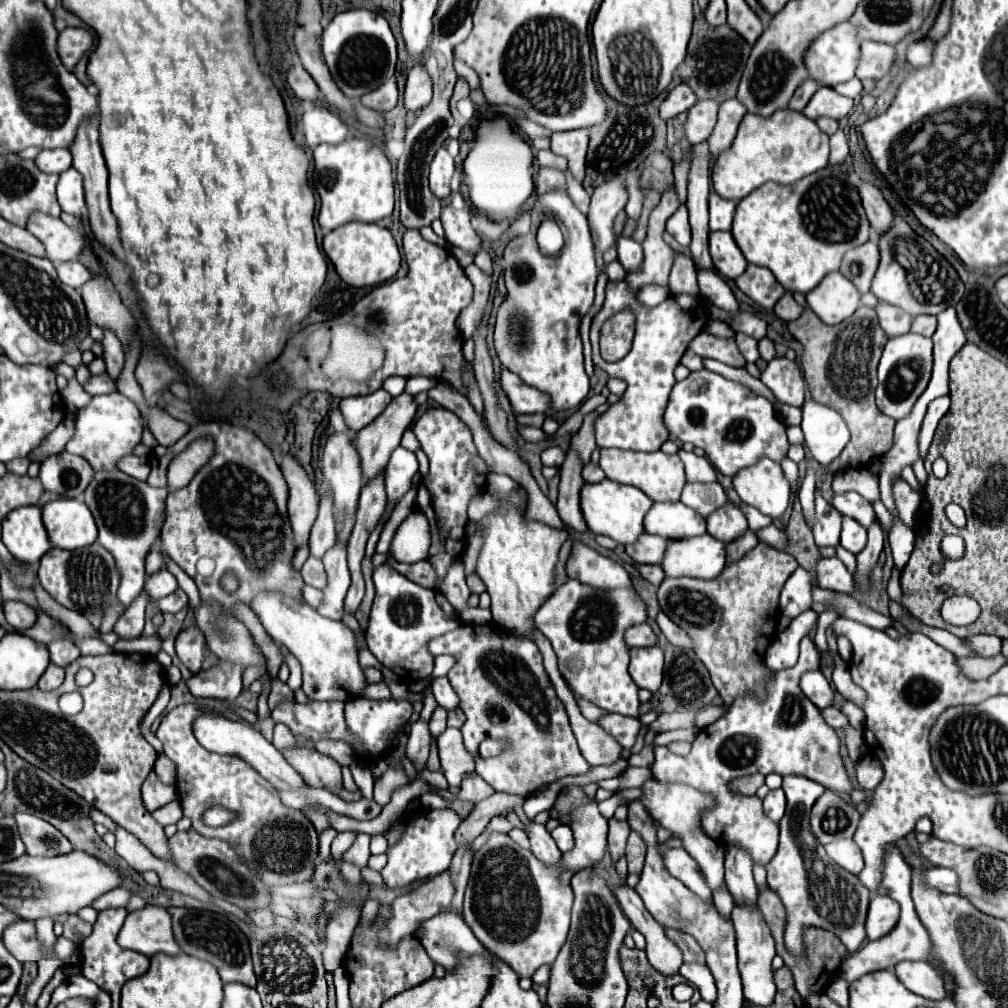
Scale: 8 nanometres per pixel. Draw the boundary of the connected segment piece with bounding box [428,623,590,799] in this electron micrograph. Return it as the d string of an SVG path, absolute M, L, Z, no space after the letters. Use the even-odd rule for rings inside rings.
M496 623L460 625L428 643L430 655L450 653L458 663L450 669L448 679L460 697L460 709L466 715L462 725L464 745L474 755L476 773L496 791L530 797L542 785L562 777L577 776L590 771L582 757L574 733L568 723L564 705L554 693L548 673L542 665L542 653L536 643L516 637ZM486 737L508 737L512 749L500 757L482 759L478 745Z

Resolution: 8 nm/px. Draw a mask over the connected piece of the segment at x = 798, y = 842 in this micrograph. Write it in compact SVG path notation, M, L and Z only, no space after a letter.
M786 775L782 789L788 799L786 815L780 821L780 847L774 859L766 865L768 871L768 885L778 891L786 913L788 925L784 933L786 949L794 955L804 955L804 941L802 941L802 927L814 925L828 929L840 937L840 941L848 947L848 951L856 951L862 941L866 939L864 921L868 911L868 889L858 881L856 875L850 875L842 867L836 867L828 855L820 859L816 853L816 837L810 829L810 809L814 801L826 791L824 785L802 777L802 775Z

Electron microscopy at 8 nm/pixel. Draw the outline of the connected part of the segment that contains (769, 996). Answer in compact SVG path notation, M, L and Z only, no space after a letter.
M736 905L732 911L732 925L736 929L736 947L738 947L738 969L742 975L742 985L744 985L744 999L750 1001L756 1007L770 1007L776 995L776 983L774 983L774 969L772 969L772 959L774 959L774 939L770 935L768 925L764 923L764 917L760 911L746 907L746 905Z

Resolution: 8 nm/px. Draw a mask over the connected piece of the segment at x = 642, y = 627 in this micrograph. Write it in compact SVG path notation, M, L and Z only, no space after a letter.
M640 623L640 625L628 627L628 631L624 633L624 641L628 643L628 647L648 647L656 643L656 635L650 629L650 625Z

